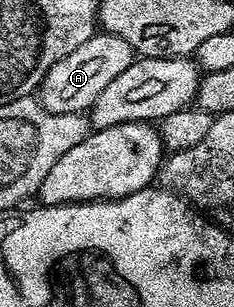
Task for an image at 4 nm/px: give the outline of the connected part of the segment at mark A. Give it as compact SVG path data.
M100 31L91 36L89 42L81 42L73 54L65 54L65 58L50 65L39 84L38 103L47 112L61 114L62 112L78 112L90 109L95 103L97 94L121 74L121 70L128 68L132 62L133 53L129 42L125 42L116 36L110 36L108 32Z

